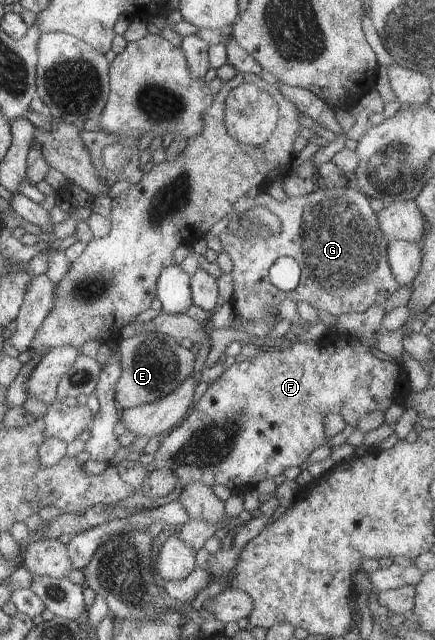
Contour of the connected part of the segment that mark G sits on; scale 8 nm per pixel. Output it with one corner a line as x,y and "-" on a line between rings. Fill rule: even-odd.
341,183
312,191
304,197
286,197
278,201
262,191
255,198
242,196
233,205
233,211
229,217
239,212
250,209
250,205
267,207
277,219
280,225
274,233
263,234
262,238
238,238
228,231
219,234
223,250
230,256
233,263
233,292
230,303
235,311
246,321
253,322
262,319
265,314
273,314
280,321
278,307
284,299
291,299
296,303
306,301
316,309
326,310
336,317
344,314
364,313
370,306
382,306
388,297
399,289
400,285
392,273
387,259
387,247
389,241
380,229
377,213
370,206
370,198
358,190
355,185
342,185
-
282,256
295,259
301,267
302,277
300,283
293,289
283,292
275,288
268,279
269,269
272,264

